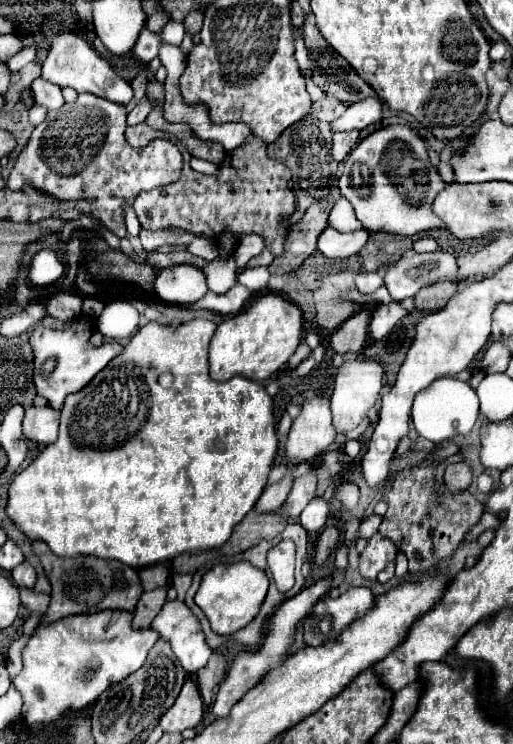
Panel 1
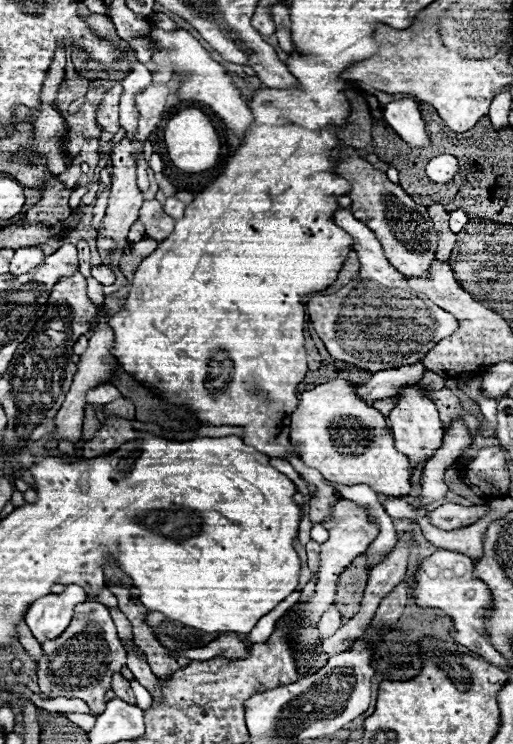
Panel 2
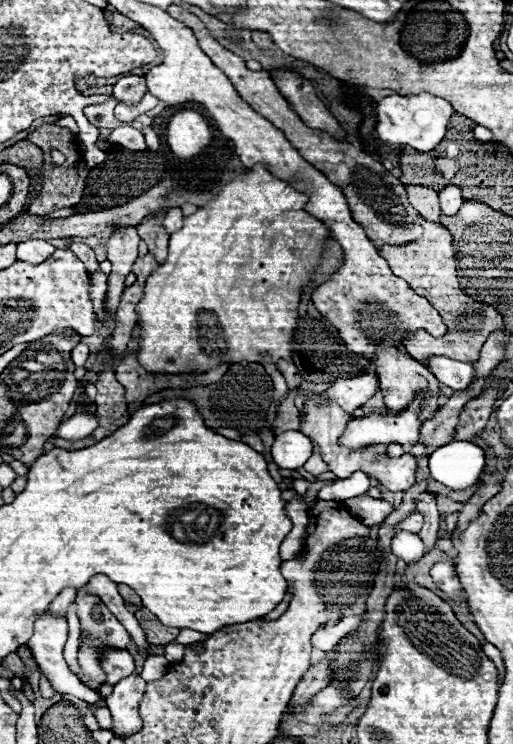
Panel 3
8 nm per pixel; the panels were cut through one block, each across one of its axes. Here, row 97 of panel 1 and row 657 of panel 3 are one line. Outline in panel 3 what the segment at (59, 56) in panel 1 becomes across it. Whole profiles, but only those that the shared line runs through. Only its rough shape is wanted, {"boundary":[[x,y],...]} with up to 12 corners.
{"boundary":[[104,648],[100,666],[104,684],[114,686],[134,672],[128,650]]}

